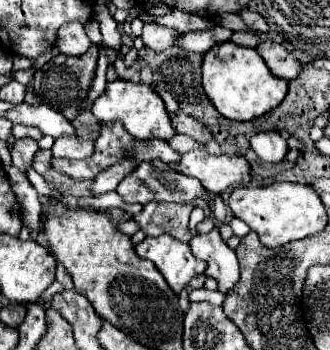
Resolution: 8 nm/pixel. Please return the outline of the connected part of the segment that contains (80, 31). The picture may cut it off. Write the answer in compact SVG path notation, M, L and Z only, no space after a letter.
M78 22L64 24L58 32L58 50L68 56L82 56L90 48L90 40L84 32L84 26Z

